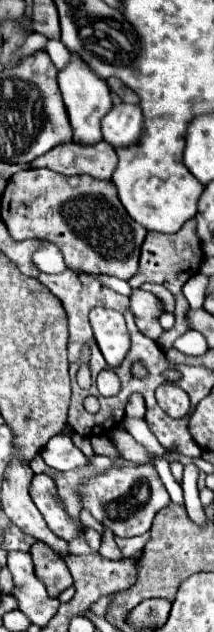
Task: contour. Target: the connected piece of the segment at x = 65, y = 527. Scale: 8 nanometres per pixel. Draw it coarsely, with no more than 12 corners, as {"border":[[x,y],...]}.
{"border":[[35,474],[30,497],[52,533],[76,537],[56,485],[46,474]]}

